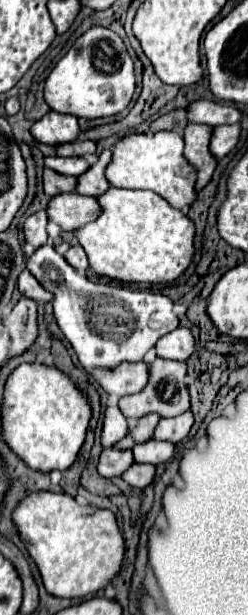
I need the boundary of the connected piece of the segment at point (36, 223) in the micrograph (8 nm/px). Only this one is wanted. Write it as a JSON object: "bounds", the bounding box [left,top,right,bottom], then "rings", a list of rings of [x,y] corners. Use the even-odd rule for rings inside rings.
{"bounds":[23,210,47,250],"rings":[[[39,210],[35,212],[33,216],[29,216],[23,224],[23,234],[25,234],[25,242],[31,244],[35,250],[39,246],[45,246],[47,244],[47,214],[45,210]]]}

